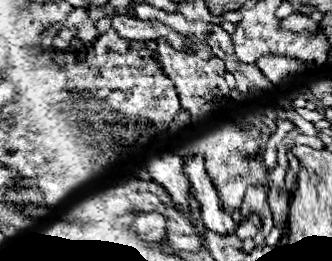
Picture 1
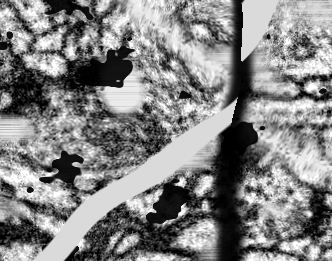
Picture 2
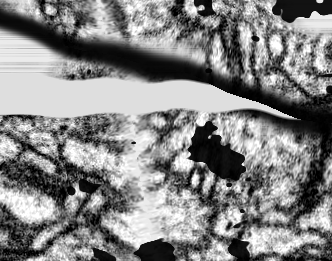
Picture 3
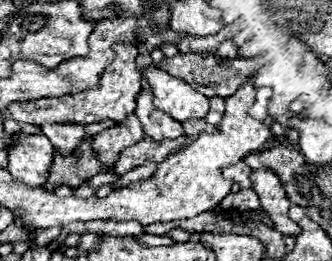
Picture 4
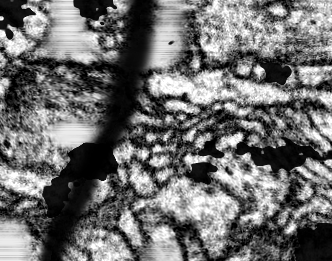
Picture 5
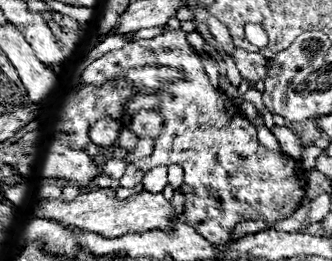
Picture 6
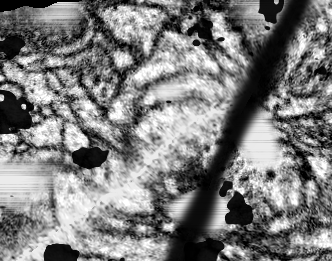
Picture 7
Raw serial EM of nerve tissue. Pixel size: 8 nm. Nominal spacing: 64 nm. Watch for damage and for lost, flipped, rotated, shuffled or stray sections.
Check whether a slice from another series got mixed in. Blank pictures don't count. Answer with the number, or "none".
4

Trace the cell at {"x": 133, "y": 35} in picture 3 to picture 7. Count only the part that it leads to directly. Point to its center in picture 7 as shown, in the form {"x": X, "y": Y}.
{"x": 138, "y": 25}

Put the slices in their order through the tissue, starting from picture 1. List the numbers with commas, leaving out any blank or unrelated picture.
1, 5, 2, 3, 6, 7

